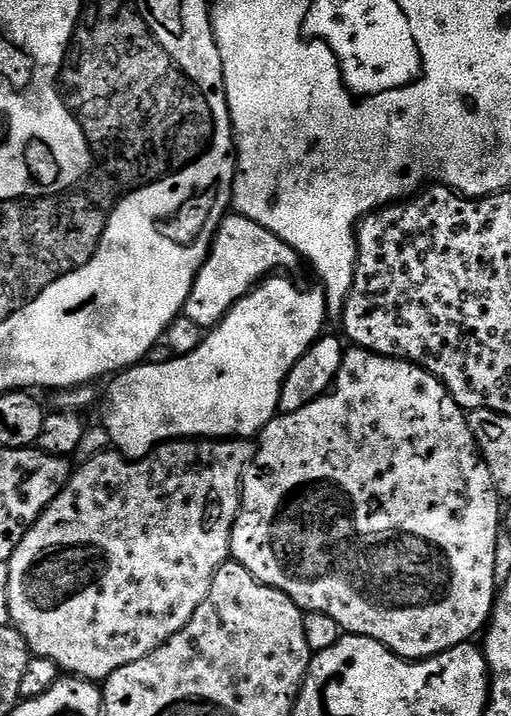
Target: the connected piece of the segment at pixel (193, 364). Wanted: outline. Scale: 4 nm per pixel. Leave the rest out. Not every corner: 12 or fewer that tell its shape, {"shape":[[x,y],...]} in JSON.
{"shape":[[261,280],[185,356],[117,372],[125,460],[256,438],[325,331],[319,287]]}

